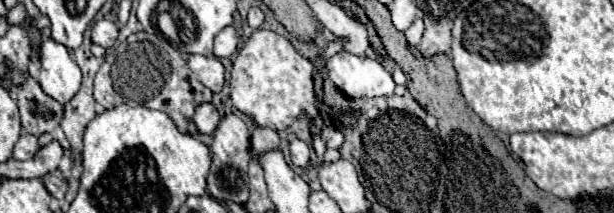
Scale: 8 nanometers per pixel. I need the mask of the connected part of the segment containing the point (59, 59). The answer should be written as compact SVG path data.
M53 39L41 41L41 73L39 85L47 95L59 103L67 103L81 87L79 65L71 59L71 53L65 45L59 45Z

